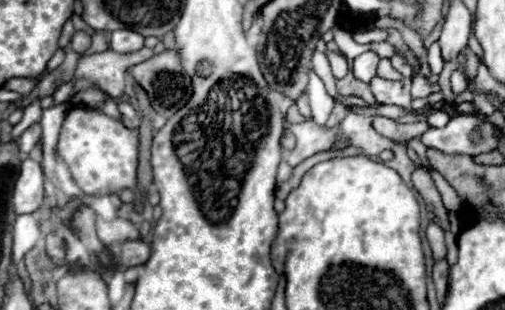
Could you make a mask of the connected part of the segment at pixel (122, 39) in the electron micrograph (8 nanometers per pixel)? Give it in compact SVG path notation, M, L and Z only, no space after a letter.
M116 30L112 32L112 40L110 40L110 48L118 54L130 54L136 52L144 46L144 36L134 32L134 30Z

